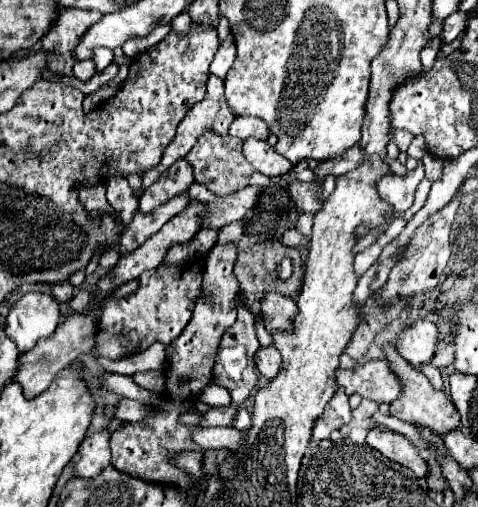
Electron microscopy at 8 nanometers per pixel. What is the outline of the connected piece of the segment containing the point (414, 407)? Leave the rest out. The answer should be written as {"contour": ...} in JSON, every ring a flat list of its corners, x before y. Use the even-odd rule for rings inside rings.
{"contour":[[388,344,384,346,384,354,386,354,386,360,390,360,390,366,392,370,398,374,398,378,402,380,402,394,396,402,390,404,390,414,394,418,400,418,404,422,410,422,410,424,416,424,416,426,424,426,424,428,430,428,434,434,438,436,444,436,452,430,456,430,460,426,460,414,458,410,454,408,452,400,444,394,444,392,438,392,432,388,432,384,428,382,428,378,416,370,412,364,408,364,404,358,400,358,398,350,394,344]]}

